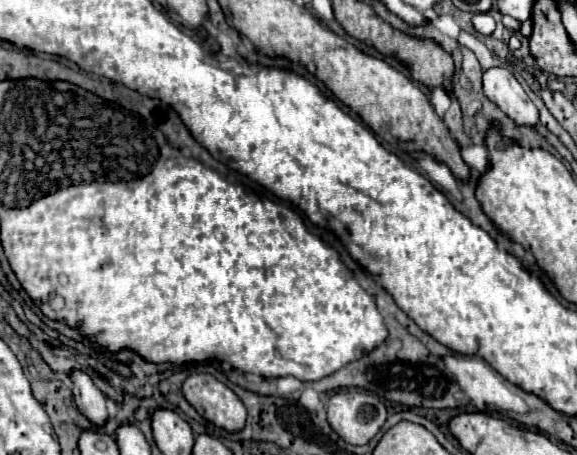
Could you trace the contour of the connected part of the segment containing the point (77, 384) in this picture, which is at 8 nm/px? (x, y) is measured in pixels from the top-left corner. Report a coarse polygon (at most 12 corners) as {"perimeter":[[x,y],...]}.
{"perimeter":[[81,370],[69,374],[79,412],[101,426],[109,418],[103,392]]}

